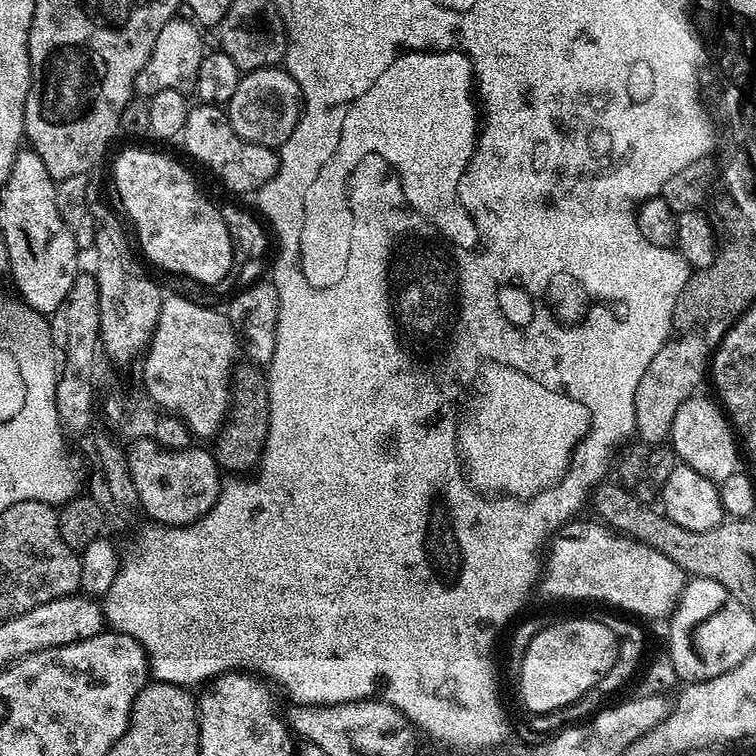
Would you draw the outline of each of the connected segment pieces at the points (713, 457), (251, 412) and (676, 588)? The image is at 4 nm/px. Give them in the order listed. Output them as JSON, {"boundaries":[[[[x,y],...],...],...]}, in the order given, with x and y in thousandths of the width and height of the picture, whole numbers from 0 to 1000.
{"boundaries":[[[[917,521],[907,532],[902,532],[902,537],[897,537],[897,548],[892,548],[889,560],[886,589],[894,597],[893,607],[898,612],[913,616],[913,622],[923,622],[929,632],[939,632],[939,638],[951,643],[980,618],[981,598],[956,540],[940,522],[926,522]]],[[[332,479],[319,480],[307,493],[306,524],[307,552],[303,556],[300,552],[299,560],[284,578],[283,602],[298,626],[328,627],[343,615],[354,578],[354,505],[351,493]]],[[[767,687],[753,688],[729,710],[717,741],[712,778],[730,794],[745,788],[751,794],[795,794],[841,817],[858,815],[877,821],[888,816],[905,784],[907,758],[886,743],[881,733],[870,733],[870,728],[860,722],[821,709],[798,692],[776,693]]]]}

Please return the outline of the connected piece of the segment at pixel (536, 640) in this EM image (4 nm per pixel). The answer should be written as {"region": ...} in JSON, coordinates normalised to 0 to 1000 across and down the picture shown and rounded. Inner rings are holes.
{"region":[[[741,820],[737,825],[725,825],[710,835],[700,857],[687,869],[688,874],[688,926],[700,937],[700,943],[713,944],[746,939],[750,931],[761,929],[766,921],[787,911],[794,899],[812,881],[817,848],[803,824],[795,820]]]}

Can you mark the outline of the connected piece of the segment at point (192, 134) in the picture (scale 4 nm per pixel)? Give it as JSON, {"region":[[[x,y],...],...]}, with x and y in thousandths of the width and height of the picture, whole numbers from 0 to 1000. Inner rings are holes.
{"region":[[[269,135],[250,142],[246,167],[241,176],[243,196],[265,217],[271,217],[299,247],[307,254],[329,254],[337,257],[357,235],[362,235],[370,225],[369,205],[352,193],[341,193],[336,188],[325,188],[310,177],[310,167],[304,167],[300,147],[295,142]]]}

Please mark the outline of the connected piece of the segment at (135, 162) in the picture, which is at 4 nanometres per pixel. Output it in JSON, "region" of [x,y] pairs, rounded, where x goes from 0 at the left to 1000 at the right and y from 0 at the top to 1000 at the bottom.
{"region":[[[169,196],[165,201],[159,201],[153,206],[153,213],[148,217],[148,238],[153,242],[153,254],[159,258],[159,265],[164,269],[164,280],[175,290],[175,296],[180,300],[180,312],[185,316],[184,332],[190,332],[189,343],[194,345],[197,351],[208,349],[212,354],[218,354],[222,360],[234,360],[238,365],[250,365],[254,370],[261,370],[265,376],[286,376],[290,370],[296,370],[302,365],[302,358],[308,358],[308,339],[307,339],[307,320],[306,311],[302,307],[300,294],[295,291],[295,286],[291,282],[291,275],[287,271],[280,271],[278,266],[270,261],[267,250],[259,245],[259,238],[237,217],[233,212],[226,212],[222,206],[216,206],[212,201],[200,201],[196,196]]]}

